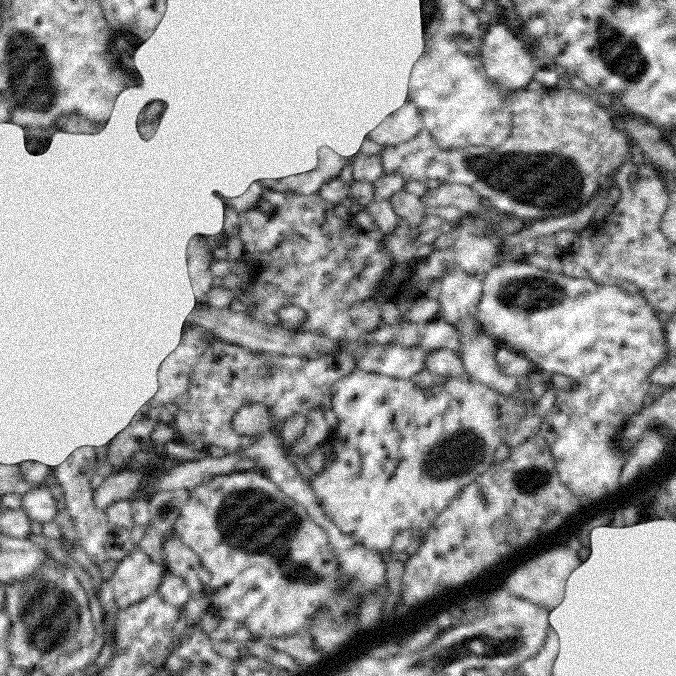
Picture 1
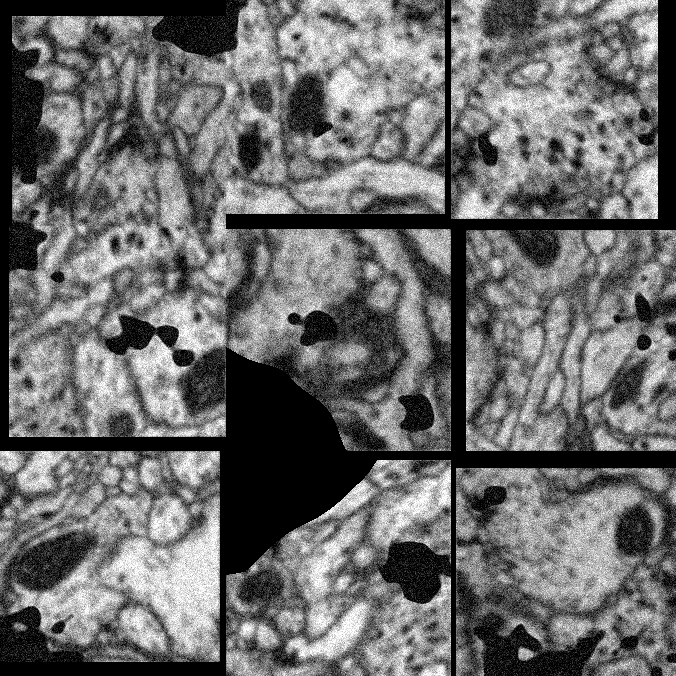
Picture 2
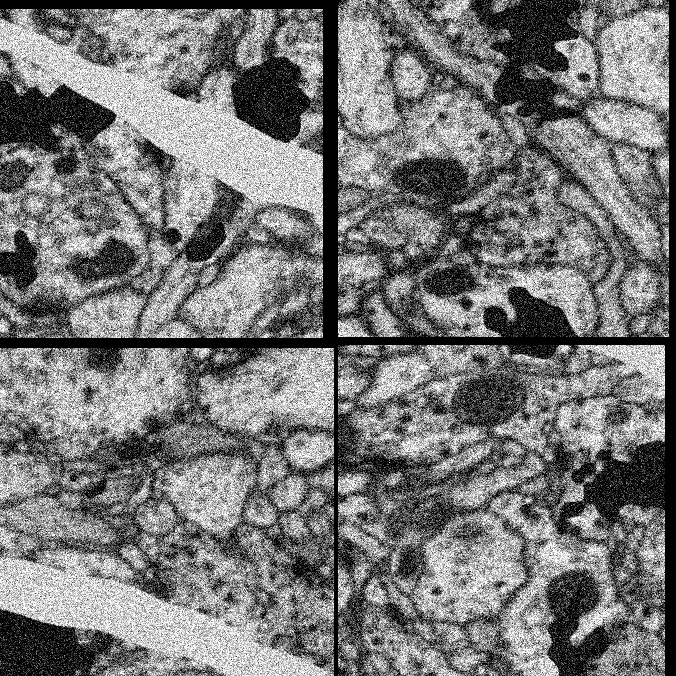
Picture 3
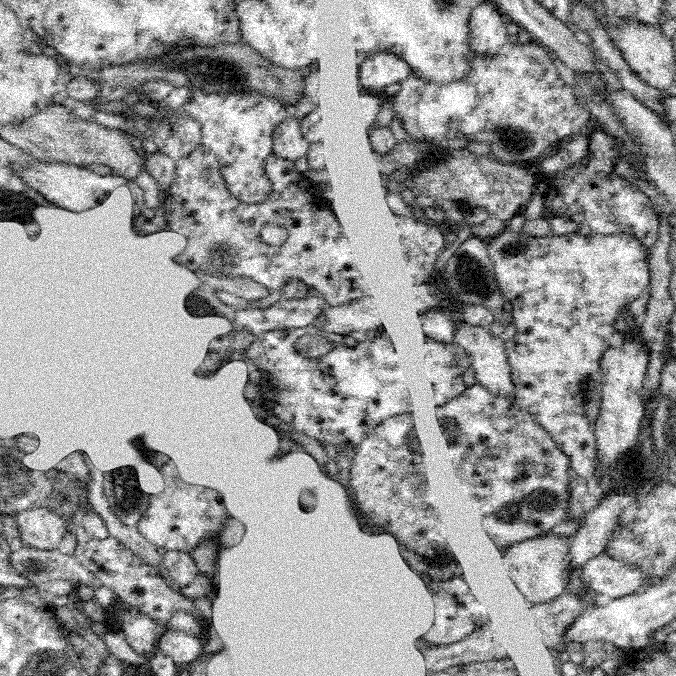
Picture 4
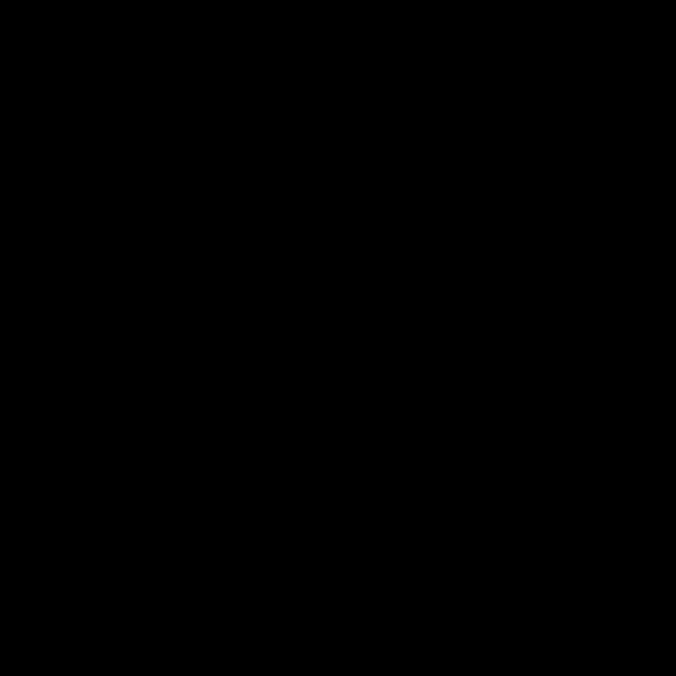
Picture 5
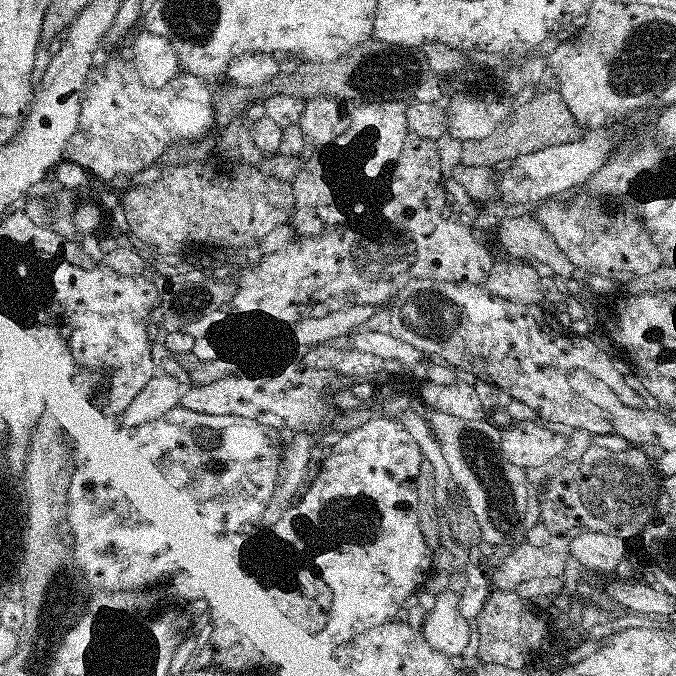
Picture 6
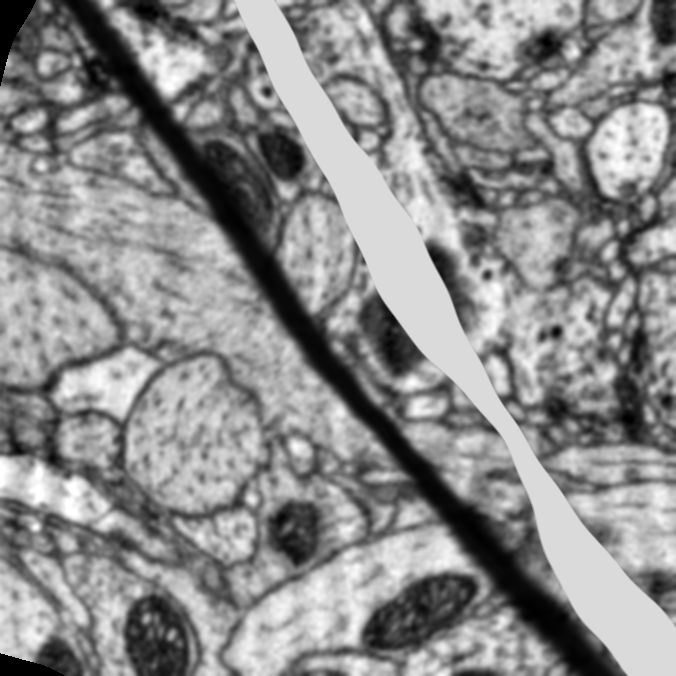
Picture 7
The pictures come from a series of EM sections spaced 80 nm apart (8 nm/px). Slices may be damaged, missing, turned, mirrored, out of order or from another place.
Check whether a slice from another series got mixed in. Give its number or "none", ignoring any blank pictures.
7

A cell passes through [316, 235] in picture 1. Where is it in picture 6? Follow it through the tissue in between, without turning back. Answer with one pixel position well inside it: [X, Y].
[370, 252]

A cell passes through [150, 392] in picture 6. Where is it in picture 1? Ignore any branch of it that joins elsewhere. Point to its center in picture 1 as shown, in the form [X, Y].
[460, 297]

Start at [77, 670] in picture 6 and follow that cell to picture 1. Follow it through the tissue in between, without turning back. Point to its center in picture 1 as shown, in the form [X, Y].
[547, 579]

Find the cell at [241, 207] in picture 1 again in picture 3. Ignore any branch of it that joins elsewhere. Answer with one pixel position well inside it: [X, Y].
[156, 517]

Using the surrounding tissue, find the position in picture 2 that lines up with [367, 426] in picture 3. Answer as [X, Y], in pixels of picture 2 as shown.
[155, 157]

